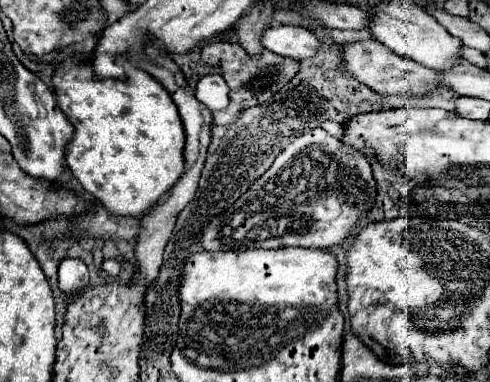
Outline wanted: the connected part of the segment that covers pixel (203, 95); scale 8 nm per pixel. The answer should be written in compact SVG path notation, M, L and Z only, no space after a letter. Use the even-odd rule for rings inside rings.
M209 73L199 79L195 87L195 97L207 105L211 111L223 111L229 105L229 89L221 75Z

